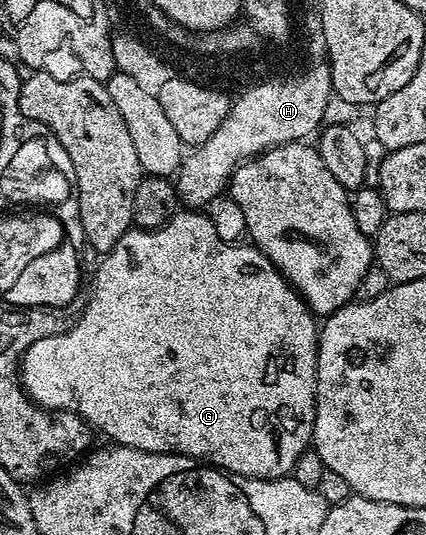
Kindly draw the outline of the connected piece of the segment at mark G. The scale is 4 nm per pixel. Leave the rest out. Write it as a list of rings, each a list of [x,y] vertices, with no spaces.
[[[197,209],[178,210],[162,227],[130,229],[98,265],[89,304],[78,317],[77,324],[70,331],[65,329],[35,341],[35,345],[25,351],[20,372],[21,386],[25,388],[26,395],[42,409],[76,411],[90,428],[110,435],[112,442],[122,447],[158,451],[161,455],[188,455],[190,459],[200,459],[203,463],[220,467],[222,471],[248,479],[286,478],[313,442],[313,422],[317,412],[319,323],[305,300],[282,277],[279,268],[256,245],[248,246],[240,247],[237,243],[221,239],[216,225]]]

